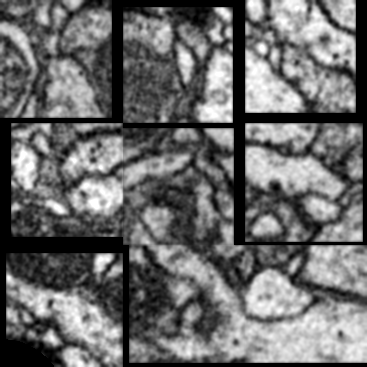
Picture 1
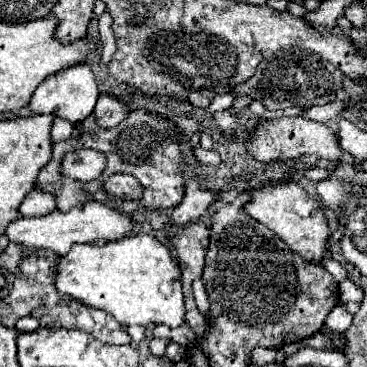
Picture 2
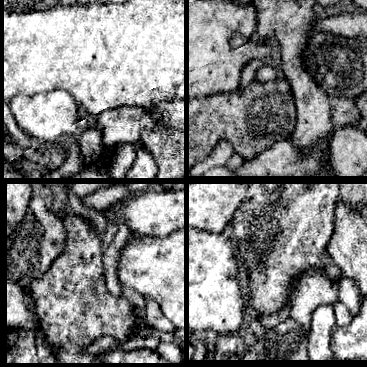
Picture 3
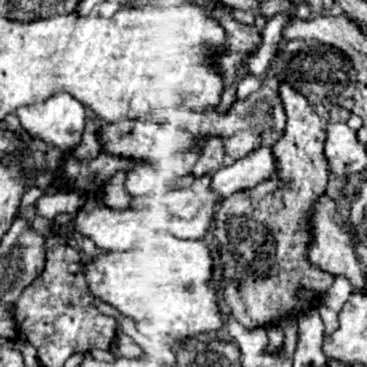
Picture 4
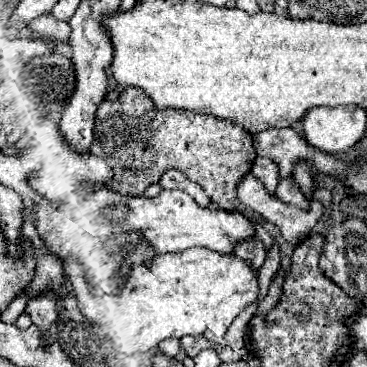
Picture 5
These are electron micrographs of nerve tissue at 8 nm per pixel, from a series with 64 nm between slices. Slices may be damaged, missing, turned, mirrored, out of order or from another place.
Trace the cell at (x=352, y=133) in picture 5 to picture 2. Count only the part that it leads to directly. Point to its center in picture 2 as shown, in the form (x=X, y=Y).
(x=71, y=94)

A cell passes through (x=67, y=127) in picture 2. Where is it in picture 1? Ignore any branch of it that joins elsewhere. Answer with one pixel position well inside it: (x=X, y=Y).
(x=291, y=267)

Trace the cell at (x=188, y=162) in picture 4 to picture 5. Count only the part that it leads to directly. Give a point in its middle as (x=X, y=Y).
(x=138, y=142)

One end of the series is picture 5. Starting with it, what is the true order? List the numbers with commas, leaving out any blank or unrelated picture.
5, 3, 4, 1, 2

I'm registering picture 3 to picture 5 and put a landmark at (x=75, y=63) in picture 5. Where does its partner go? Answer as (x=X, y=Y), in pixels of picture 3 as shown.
(x=314, y=41)

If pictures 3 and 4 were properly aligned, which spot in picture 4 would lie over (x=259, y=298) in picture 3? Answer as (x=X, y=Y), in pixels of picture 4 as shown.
(x=246, y=303)

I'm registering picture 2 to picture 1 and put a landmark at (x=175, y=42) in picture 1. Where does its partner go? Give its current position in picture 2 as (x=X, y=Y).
(x=226, y=326)

